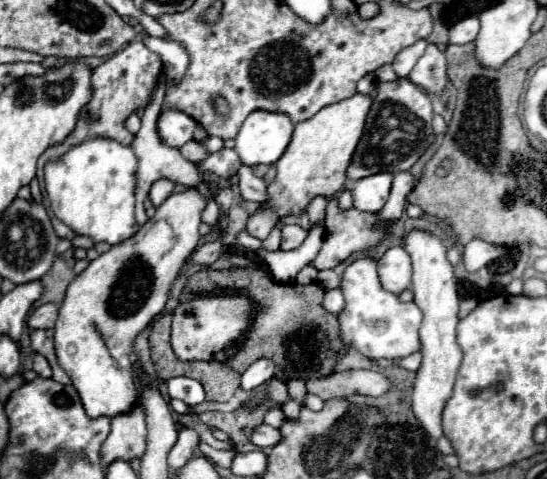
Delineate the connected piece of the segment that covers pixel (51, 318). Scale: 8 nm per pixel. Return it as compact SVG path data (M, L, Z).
M45 303L41 307L37 307L29 319L27 319L27 325L31 329L53 329L55 327L55 321L57 321L57 313L59 313L59 305L55 303Z

